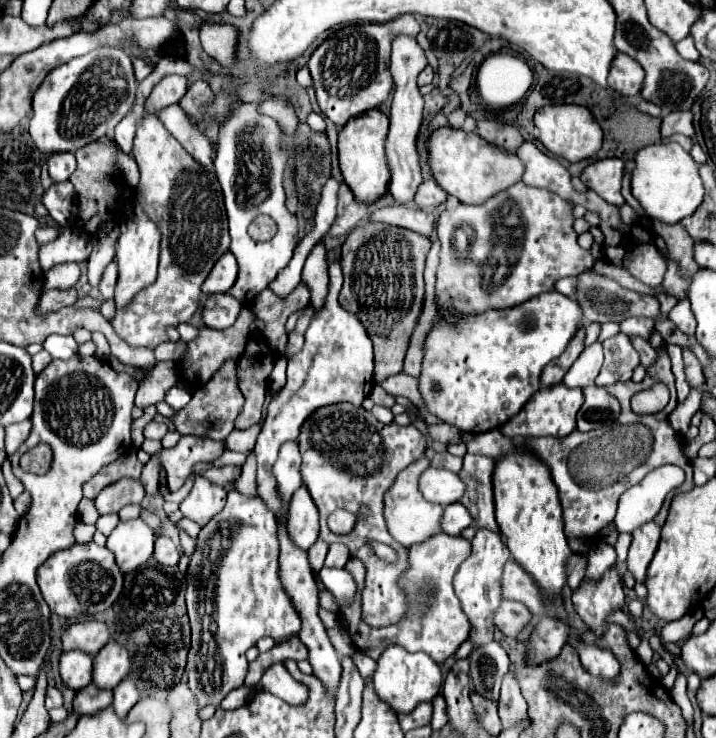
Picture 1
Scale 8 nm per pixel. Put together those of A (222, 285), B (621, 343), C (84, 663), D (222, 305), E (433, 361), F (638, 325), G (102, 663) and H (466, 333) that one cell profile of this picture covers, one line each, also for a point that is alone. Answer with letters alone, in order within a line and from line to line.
A
B
C
D
E H
F
G

